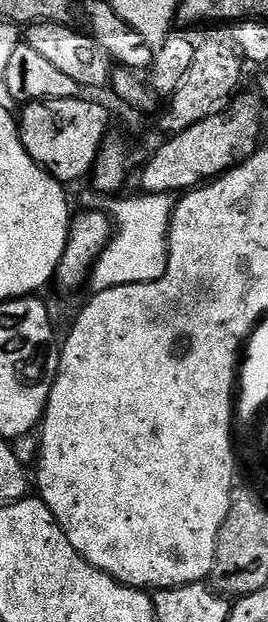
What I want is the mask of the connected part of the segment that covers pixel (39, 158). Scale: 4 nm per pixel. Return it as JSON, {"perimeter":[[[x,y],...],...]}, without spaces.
{"perimeter":[[[87,98],[31,102],[19,114],[21,139],[27,152],[62,184],[77,182],[92,171],[101,145],[110,133],[108,112],[99,103],[88,102]]]}

